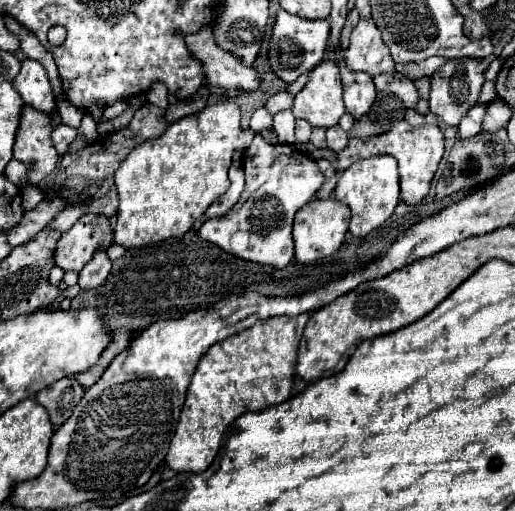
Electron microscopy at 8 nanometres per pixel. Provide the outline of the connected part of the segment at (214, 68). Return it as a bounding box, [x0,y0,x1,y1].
[186,21,262,91]

